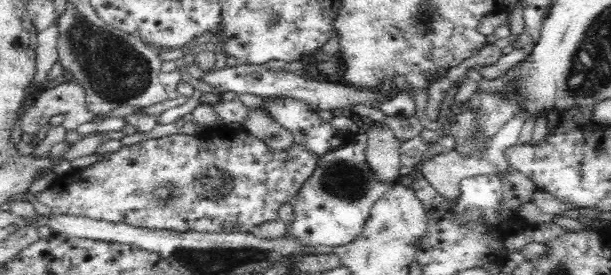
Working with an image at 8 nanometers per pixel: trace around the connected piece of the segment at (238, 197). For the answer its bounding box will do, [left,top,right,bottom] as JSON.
[31,130,316,232]

